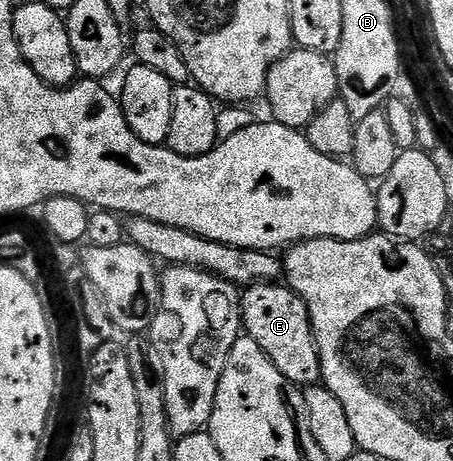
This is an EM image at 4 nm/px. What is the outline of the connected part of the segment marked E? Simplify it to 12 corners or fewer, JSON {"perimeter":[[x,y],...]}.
{"perimeter":[[281,283],[241,294],[241,323],[292,385],[321,381],[307,303]]}

